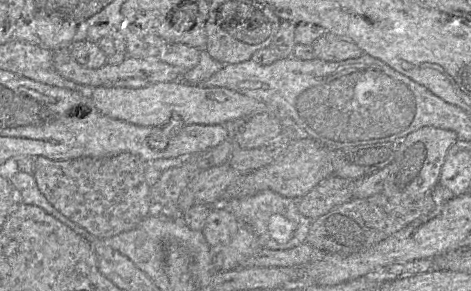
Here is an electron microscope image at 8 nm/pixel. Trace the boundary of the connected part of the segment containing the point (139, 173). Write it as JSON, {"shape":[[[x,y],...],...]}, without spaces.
{"shape":[[[132,153],[69,160],[34,158],[32,176],[48,202],[73,223],[99,239],[136,228],[153,209],[145,179],[147,163]]]}

